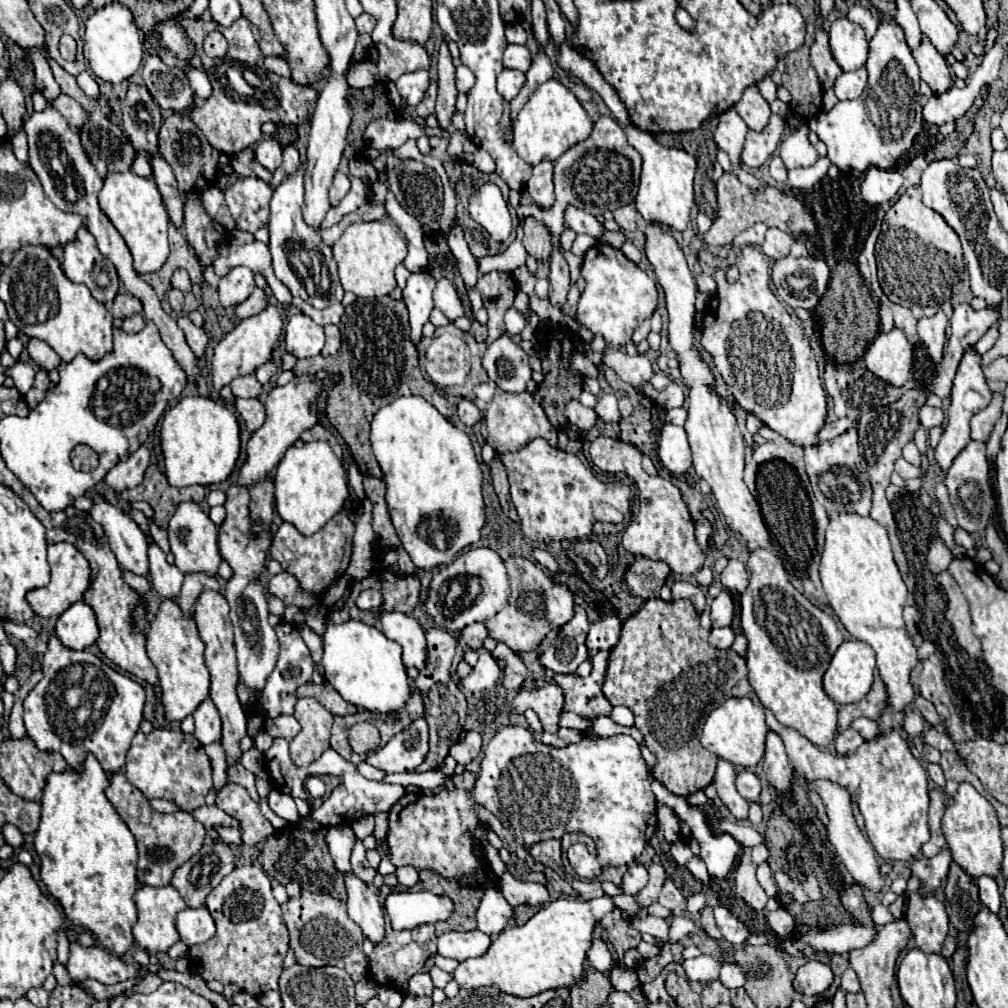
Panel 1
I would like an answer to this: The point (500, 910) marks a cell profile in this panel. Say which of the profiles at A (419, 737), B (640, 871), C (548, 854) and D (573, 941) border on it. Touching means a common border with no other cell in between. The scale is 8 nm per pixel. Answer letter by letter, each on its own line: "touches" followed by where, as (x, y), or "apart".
A: apart
B: apart
C: apart
D: touches (502, 930)

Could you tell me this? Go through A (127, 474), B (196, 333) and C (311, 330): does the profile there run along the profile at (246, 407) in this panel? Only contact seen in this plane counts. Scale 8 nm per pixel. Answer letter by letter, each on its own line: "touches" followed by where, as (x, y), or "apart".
A: apart
B: apart
C: apart

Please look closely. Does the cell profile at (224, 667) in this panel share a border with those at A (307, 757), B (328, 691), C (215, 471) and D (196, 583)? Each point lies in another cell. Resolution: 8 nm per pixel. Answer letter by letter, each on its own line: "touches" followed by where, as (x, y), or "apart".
A: apart
B: apart
C: apart
D: touches (200, 594)

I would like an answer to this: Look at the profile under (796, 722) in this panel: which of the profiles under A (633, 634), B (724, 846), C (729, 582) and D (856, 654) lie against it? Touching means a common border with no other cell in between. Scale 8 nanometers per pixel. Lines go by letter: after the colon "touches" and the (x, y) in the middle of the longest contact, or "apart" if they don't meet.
A: touches (748, 680)
B: apart
C: touches (748, 576)
D: touches (822, 683)

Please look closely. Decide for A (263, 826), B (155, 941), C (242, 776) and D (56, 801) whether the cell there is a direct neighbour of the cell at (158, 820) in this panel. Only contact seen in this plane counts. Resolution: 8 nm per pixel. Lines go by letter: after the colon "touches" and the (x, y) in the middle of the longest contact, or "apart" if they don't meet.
A: apart
B: touches (155, 886)
C: apart
D: touches (126, 825)

